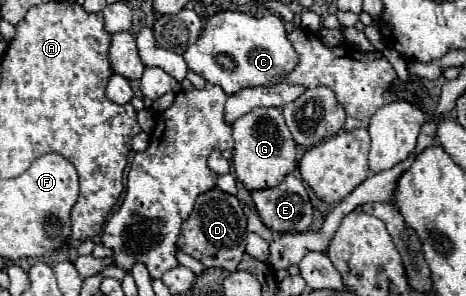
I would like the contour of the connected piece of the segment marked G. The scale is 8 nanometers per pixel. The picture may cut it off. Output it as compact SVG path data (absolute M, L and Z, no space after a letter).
M258 107L234 123L234 171L236 179L252 193L270 189L296 169L296 143L276 107Z

